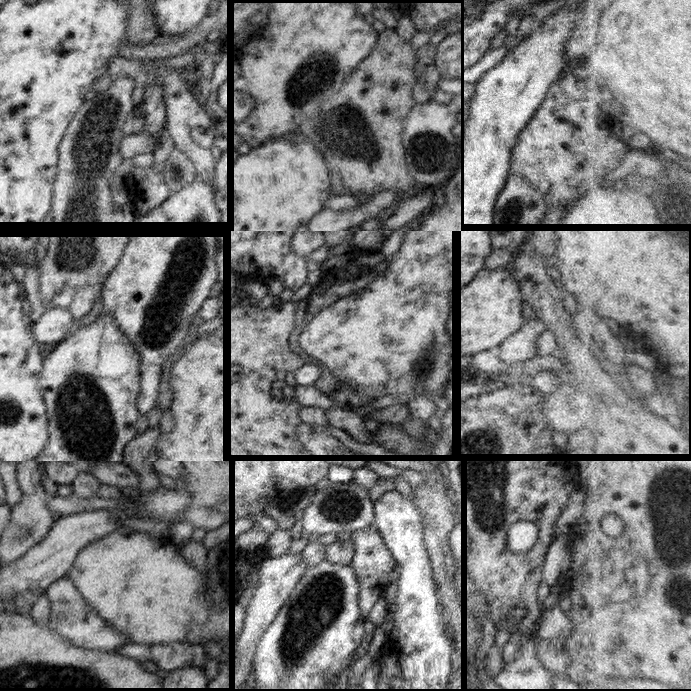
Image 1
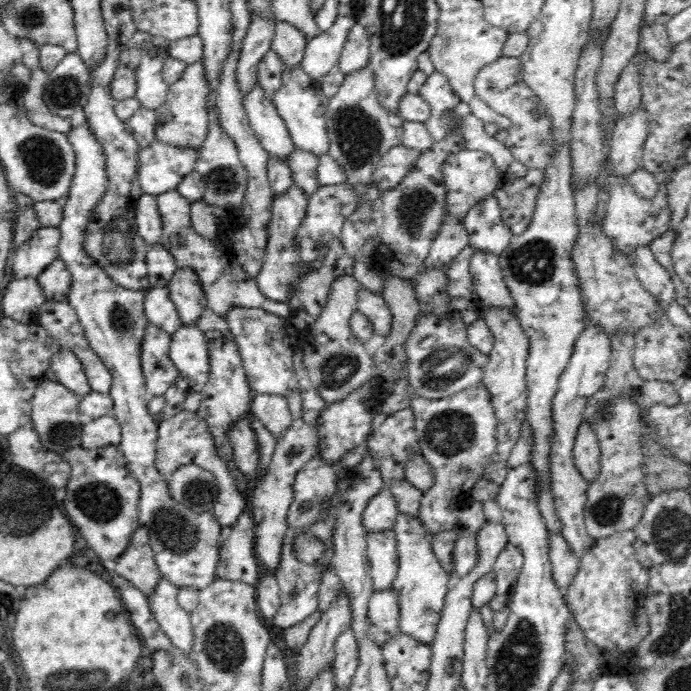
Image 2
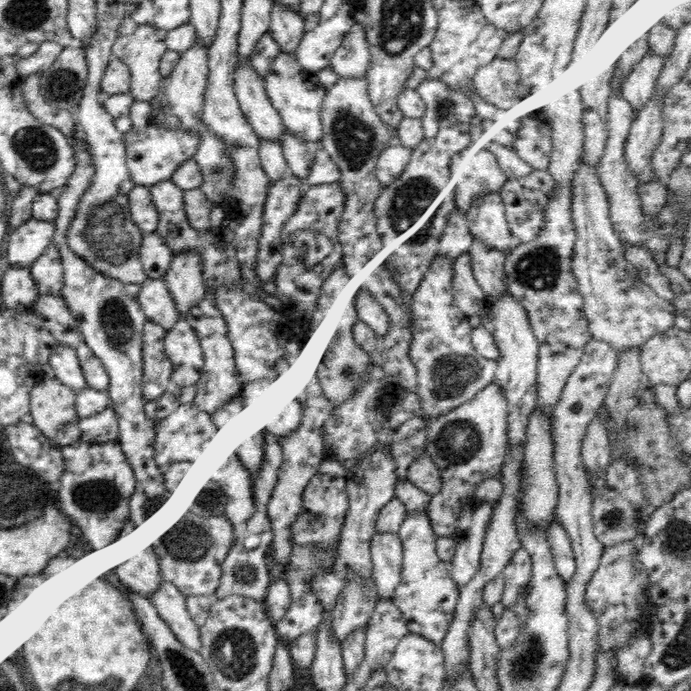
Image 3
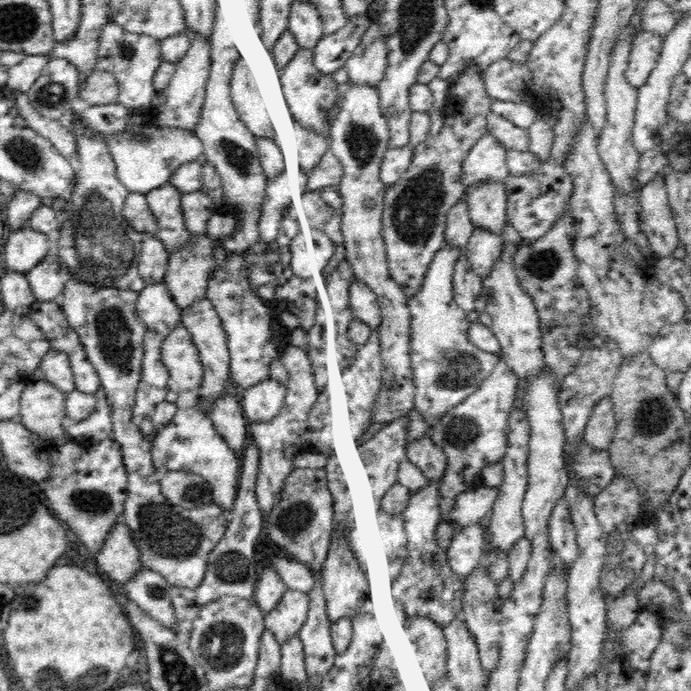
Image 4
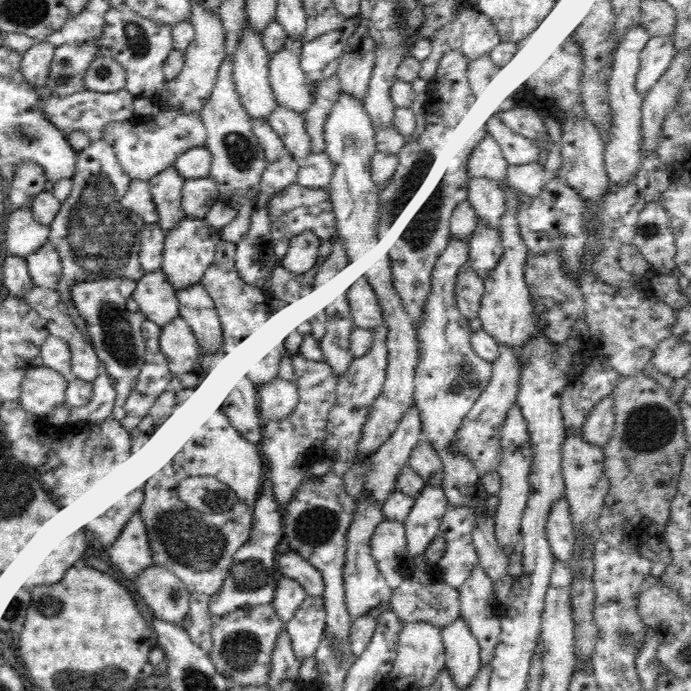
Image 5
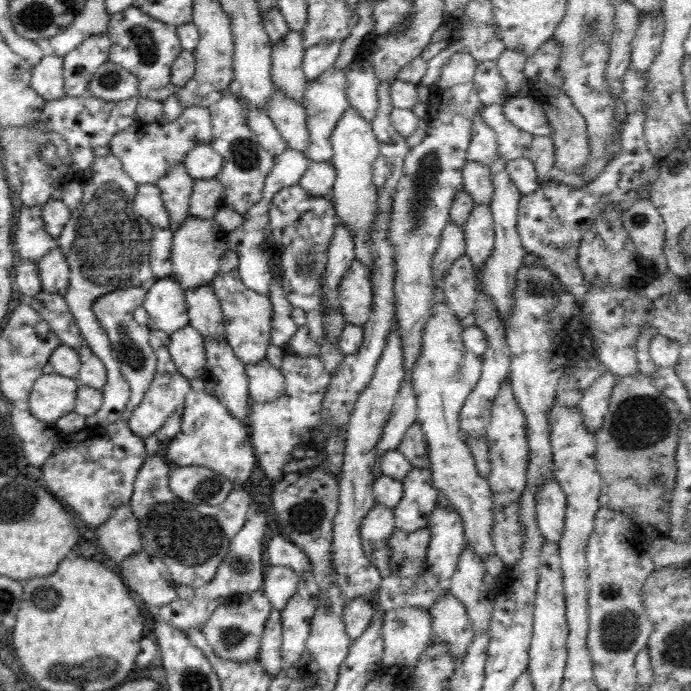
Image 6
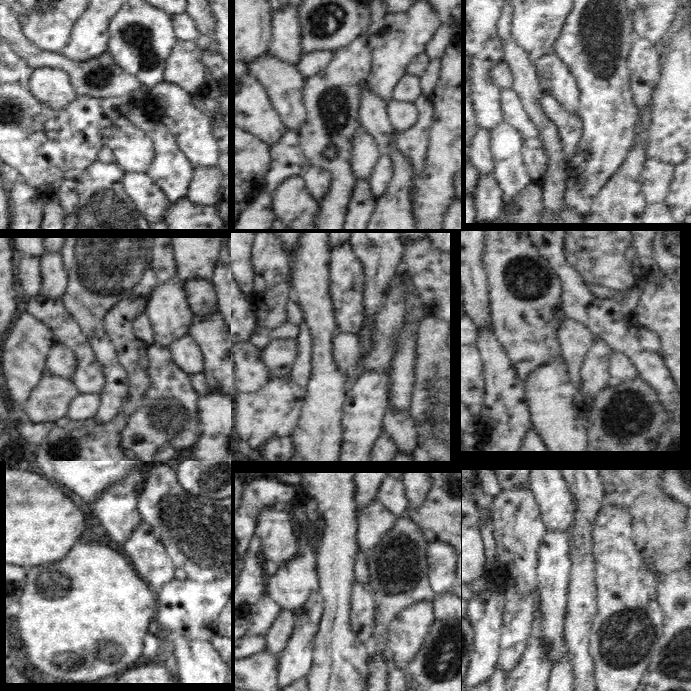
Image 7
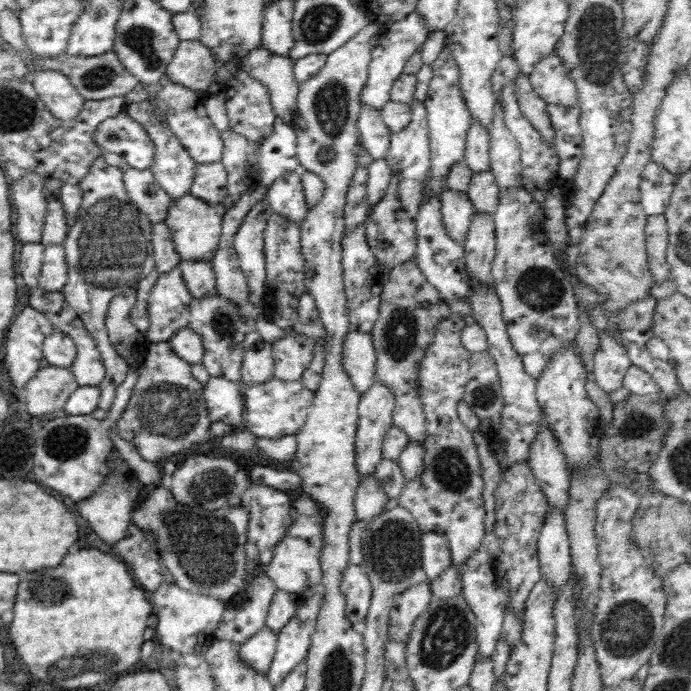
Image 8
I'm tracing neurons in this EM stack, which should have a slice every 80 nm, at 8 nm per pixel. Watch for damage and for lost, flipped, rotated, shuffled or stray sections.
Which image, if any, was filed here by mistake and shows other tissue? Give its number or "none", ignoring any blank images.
1

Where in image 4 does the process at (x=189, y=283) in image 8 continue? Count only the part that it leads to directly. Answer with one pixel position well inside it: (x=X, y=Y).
(x=204, y=326)

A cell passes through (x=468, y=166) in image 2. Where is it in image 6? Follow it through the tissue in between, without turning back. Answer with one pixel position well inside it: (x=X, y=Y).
(x=483, y=149)

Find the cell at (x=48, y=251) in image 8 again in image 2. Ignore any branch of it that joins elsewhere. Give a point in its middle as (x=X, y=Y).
(x=56, y=280)

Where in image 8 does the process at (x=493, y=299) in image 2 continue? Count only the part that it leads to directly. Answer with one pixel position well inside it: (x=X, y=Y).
(x=483, y=190)

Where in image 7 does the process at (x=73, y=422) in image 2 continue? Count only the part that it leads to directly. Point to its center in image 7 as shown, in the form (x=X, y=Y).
(x=51, y=399)

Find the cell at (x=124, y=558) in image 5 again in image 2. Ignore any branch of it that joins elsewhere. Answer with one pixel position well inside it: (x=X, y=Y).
(x=137, y=565)

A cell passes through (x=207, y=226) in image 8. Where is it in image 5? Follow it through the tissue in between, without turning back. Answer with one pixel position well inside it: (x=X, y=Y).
(x=190, y=247)

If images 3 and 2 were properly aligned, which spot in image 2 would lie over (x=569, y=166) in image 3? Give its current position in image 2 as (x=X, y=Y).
(x=564, y=160)

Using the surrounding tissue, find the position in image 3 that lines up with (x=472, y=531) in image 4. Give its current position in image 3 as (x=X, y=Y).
(x=468, y=541)

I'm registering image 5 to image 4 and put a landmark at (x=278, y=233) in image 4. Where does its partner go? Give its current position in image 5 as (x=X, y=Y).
(x=274, y=227)

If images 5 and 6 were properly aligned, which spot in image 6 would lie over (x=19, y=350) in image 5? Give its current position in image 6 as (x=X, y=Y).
(x=29, y=359)

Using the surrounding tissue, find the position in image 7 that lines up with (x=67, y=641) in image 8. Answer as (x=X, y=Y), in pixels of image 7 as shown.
(x=73, y=632)

